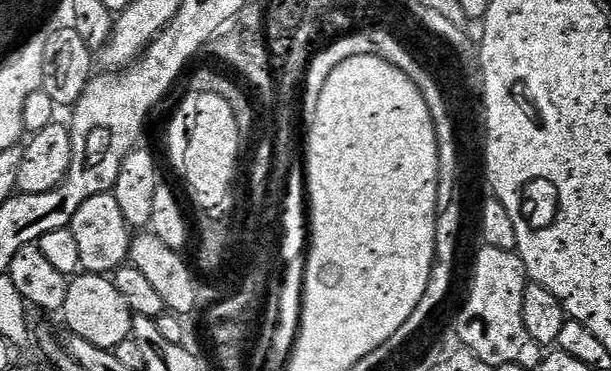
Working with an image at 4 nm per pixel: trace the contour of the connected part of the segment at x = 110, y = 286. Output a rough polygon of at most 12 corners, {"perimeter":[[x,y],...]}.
{"perimeter":[[71,278],[62,318],[75,336],[115,351],[134,314],[115,280]]}

